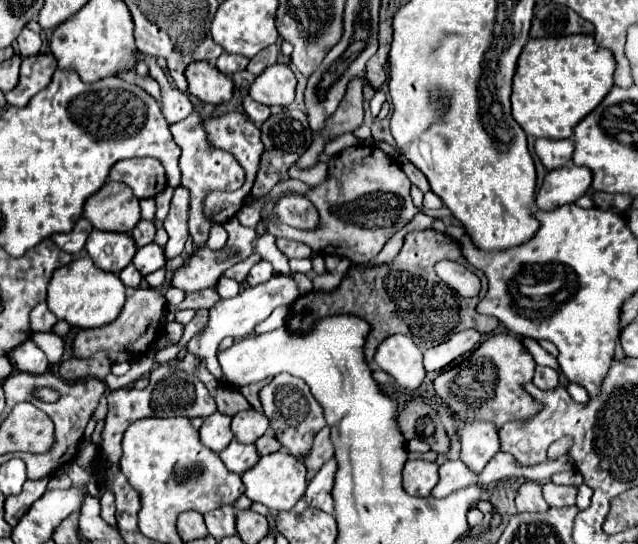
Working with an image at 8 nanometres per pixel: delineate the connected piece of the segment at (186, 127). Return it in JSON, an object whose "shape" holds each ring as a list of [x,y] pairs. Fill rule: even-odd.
{"shape":[[[193,110],[191,116],[187,116],[187,120],[171,124],[171,134],[173,134],[177,146],[181,146],[181,150],[183,150],[181,160],[179,160],[179,166],[183,172],[183,186],[189,188],[189,192],[191,192],[189,232],[193,238],[193,252],[207,244],[209,230],[213,226],[213,220],[207,220],[207,216],[203,216],[203,196],[207,196],[207,192],[213,192],[213,190],[233,192],[233,190],[241,188],[245,182],[245,172],[239,166],[239,162],[229,152],[225,152],[221,148],[211,148],[211,144],[207,142],[207,134],[201,128],[201,120],[203,118],[199,116],[199,112]]]}

